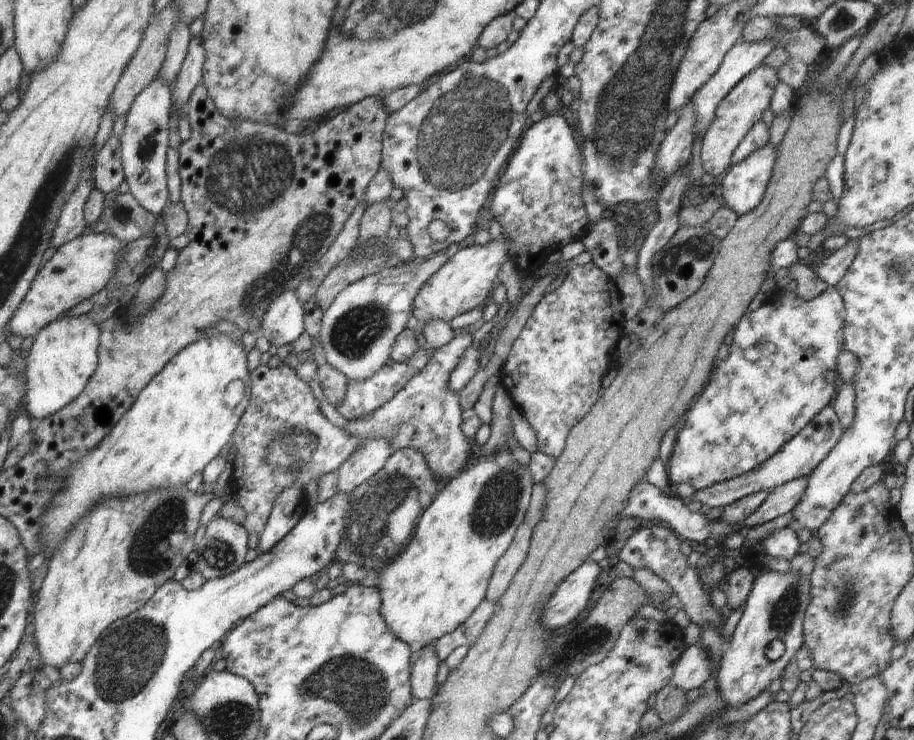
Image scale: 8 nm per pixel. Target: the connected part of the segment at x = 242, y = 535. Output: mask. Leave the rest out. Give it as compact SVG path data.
M216 515L205 526L203 539L197 541L197 570L205 578L225 577L246 560L247 530L224 515Z

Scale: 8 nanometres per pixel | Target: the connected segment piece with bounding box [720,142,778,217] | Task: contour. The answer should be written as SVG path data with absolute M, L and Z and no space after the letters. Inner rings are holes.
M769 143L722 175L722 204L738 217L752 212L760 204L772 178L778 146L772 148Z

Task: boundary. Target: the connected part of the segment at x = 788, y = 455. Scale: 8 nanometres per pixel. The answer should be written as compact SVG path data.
M831 405L825 406L794 438L791 438L764 463L759 464L758 468L722 483L714 483L709 487L697 489L692 499L696 498L702 505L710 506L710 509L714 506L725 507L752 493L771 491L788 481L808 477L838 444L842 435L843 430L838 415Z

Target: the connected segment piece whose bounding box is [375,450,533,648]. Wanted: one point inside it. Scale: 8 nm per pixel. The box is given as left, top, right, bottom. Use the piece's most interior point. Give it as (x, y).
(432, 586)

